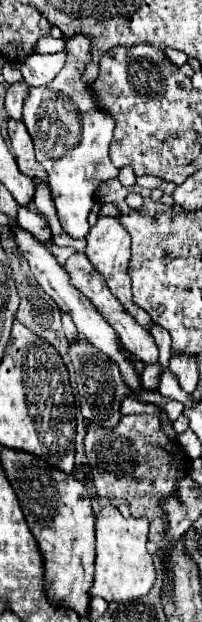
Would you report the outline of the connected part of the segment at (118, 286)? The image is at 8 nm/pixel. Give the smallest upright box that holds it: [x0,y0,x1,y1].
[87,216,151,326]

